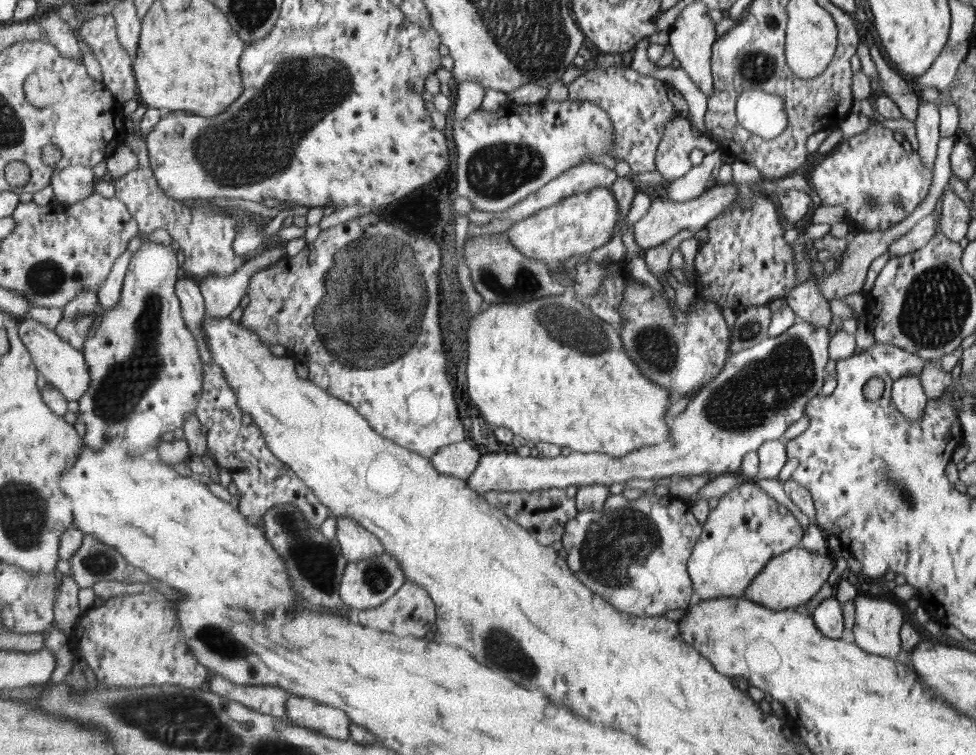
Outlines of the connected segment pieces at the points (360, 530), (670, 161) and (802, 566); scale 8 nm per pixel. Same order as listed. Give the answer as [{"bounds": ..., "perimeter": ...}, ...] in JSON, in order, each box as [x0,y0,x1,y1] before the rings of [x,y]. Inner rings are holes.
[{"bounds":[335,517,385,562],"perimeter":[[[336,517],[335,538],[342,556],[349,562],[380,557],[385,552],[382,542],[352,517]]]},{"bounds":[656,113,718,181],"perimeter":[[[677,113],[664,128],[663,140],[656,151],[656,170],[665,181],[682,178],[692,168],[690,152],[694,148],[707,155],[718,150],[718,143],[704,134],[694,134],[689,120]]]},{"bounds":[743,544,834,610],"perimeter":[[[799,544],[790,551],[780,553],[771,562],[768,562],[764,570],[748,585],[743,598],[748,598],[756,604],[766,606],[771,610],[784,610],[795,608],[809,600],[822,588],[834,564],[828,554],[810,552]]]}]

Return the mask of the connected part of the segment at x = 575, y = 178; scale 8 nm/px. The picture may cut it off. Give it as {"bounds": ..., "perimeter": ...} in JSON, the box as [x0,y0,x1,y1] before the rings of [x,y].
{"bounds":[497,163,616,223],"perimeter":[[[578,163],[564,174],[552,179],[540,190],[528,195],[514,207],[497,214],[497,217],[510,219],[512,223],[515,223],[576,193],[586,192],[593,188],[609,188],[616,179],[616,171],[607,168],[602,163]]]}

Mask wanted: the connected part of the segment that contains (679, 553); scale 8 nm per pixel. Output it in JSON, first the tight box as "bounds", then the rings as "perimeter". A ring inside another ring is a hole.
{"bounds":[561,494,703,617],"perimeter":[[[610,494],[600,511],[580,512],[564,527],[561,539],[563,557],[580,581],[623,613],[655,617],[677,608],[688,609],[695,600],[695,589],[692,588],[687,564],[703,532],[703,525],[696,520],[690,508],[681,497],[670,494],[646,494],[634,500],[622,494]]]}

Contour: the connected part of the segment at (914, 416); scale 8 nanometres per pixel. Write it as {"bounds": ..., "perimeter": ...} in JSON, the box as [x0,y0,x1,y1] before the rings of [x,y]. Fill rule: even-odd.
{"bounds":[892,376,928,420],"perimeter":[[[902,376],[892,383],[892,402],[908,420],[920,420],[928,404],[928,398],[919,376]]]}

